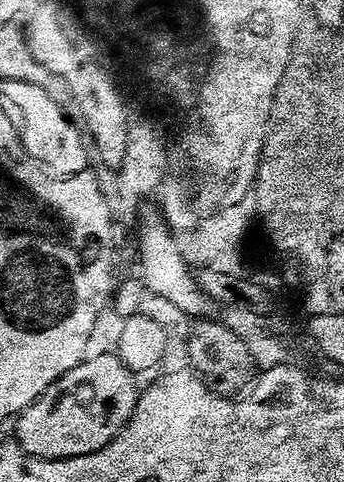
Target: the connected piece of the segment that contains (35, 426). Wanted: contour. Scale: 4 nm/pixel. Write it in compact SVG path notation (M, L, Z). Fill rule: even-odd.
M118 356L99 357L88 359L78 365L69 374L69 381L75 386L52 407L50 400L44 399L36 402L30 409L26 409L18 418L19 445L24 449L27 457L37 457L41 461L68 461L93 455L109 447L130 426L135 418L135 412L139 408L141 388L137 382L136 374L132 373Z

